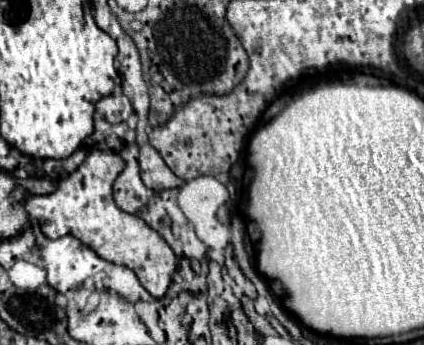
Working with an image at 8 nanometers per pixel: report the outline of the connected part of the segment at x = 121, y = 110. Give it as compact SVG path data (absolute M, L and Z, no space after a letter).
M111 95L111 97L103 97L95 107L97 107L97 111L99 111L101 115L105 115L105 119L111 121L111 123L125 121L125 119L133 113L131 103L129 103L127 97L113 97L113 95Z

